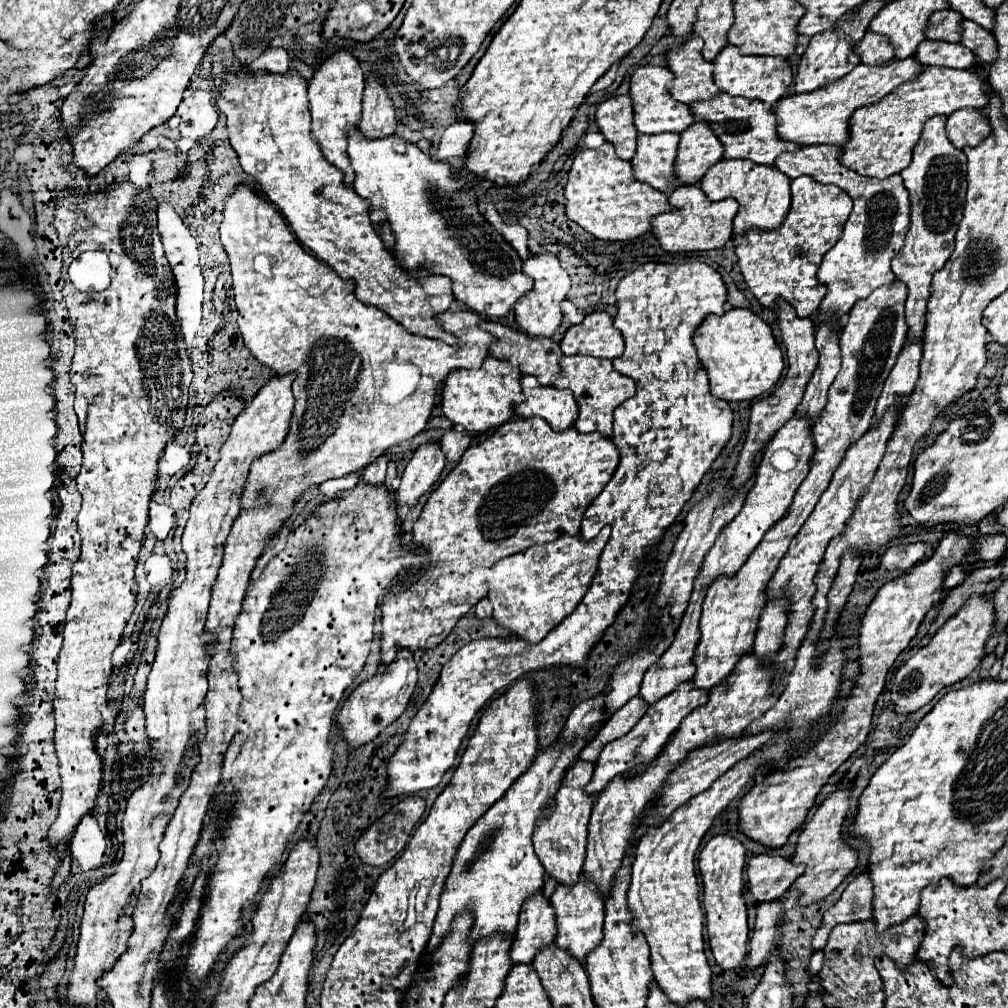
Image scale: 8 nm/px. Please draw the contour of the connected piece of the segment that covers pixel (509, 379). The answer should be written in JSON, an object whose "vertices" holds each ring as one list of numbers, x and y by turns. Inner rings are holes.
{"vertices":[[487,357,481,369,455,369,443,385,443,413,467,433,487,433,515,417,515,405,523,401,521,373,507,361]]}

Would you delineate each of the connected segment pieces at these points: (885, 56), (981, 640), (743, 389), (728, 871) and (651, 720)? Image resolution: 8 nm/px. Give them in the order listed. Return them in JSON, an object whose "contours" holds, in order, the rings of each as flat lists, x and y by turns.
{"contours":[[[867,31,865,37,855,45,855,53,865,65,883,65,895,57,893,47,887,43,887,39,873,31]],[[971,595,963,607,931,637,931,641,919,649,895,675,891,699,895,711,905,715,927,705,943,687,953,685,967,677,985,657,985,645,993,637,995,629,995,605,991,595]],[[731,309,725,315,709,315,693,337,693,345,707,369,711,393,725,401,751,401,771,391,783,373,783,351,771,327,749,309]],[[715,835,699,855,709,945,717,965,731,971,741,969,745,965,747,939,749,939,747,903,743,897,743,867,745,867,745,847,739,839,729,835]],[[689,681,689,683,681,685,681,687,677,687,677,691,669,693,669,697,659,699,655,705,651,705,651,707,647,709,647,713,639,719,639,723,637,723,627,735,623,735,623,737,619,737,619,739,615,739,615,741,611,741,611,743,605,745,605,749,603,749,601,755,599,755,599,761,597,761,593,779,589,781,589,785,587,785,585,791,587,791,587,793,601,793,603,787,605,787,615,775,625,775,625,773,629,775,639,763,645,763,645,765,651,763,651,761,659,755,659,751,663,749,663,745,669,741,669,737,673,735,673,731,677,731,677,725,681,725,681,721,683,721,693,709,705,705,707,695,709,695,707,691,695,689,695,687,691,685,691,681]]]}

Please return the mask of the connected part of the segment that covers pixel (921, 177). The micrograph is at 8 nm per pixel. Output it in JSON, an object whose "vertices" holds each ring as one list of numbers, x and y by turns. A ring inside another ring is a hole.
{"vertices":[[933,117,925,123,919,143,913,151,913,161,901,171,911,199,911,227,905,237,905,249,893,261,893,273,907,289,907,337,921,337,925,329,925,305,931,293,931,277,941,269,955,247,955,233,963,217,963,203,967,191,967,157,955,149,945,135,945,117],[949,159,949,161,937,161]]}

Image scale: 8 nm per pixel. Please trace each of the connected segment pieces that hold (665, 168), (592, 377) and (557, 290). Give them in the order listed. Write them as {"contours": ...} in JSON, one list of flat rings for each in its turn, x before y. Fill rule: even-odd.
{"contours":[[[677,133,639,135,637,153,631,159,635,179,663,193,675,191,681,185,673,169,677,159,677,145,679,145]],[[563,357,561,359,561,373,553,379,553,387,557,389,571,389,577,405,579,405,579,417,575,421,575,427,581,433,601,433,605,437,613,435,613,411,617,405,621,405,625,399,633,397,635,383,633,379,617,373,609,359,597,359,597,357]],[[553,253,531,255,523,263,523,271,525,271,525,275,529,275,535,281,535,285,525,297,521,297,521,301,517,301,517,305,515,305,515,321,517,321,519,329,523,333,527,333,529,337,533,337,533,339,537,339,537,337,553,337,561,327,561,307,559,305,567,297,567,291,571,287,569,275,559,265,559,261,557,261,557,257]]]}

